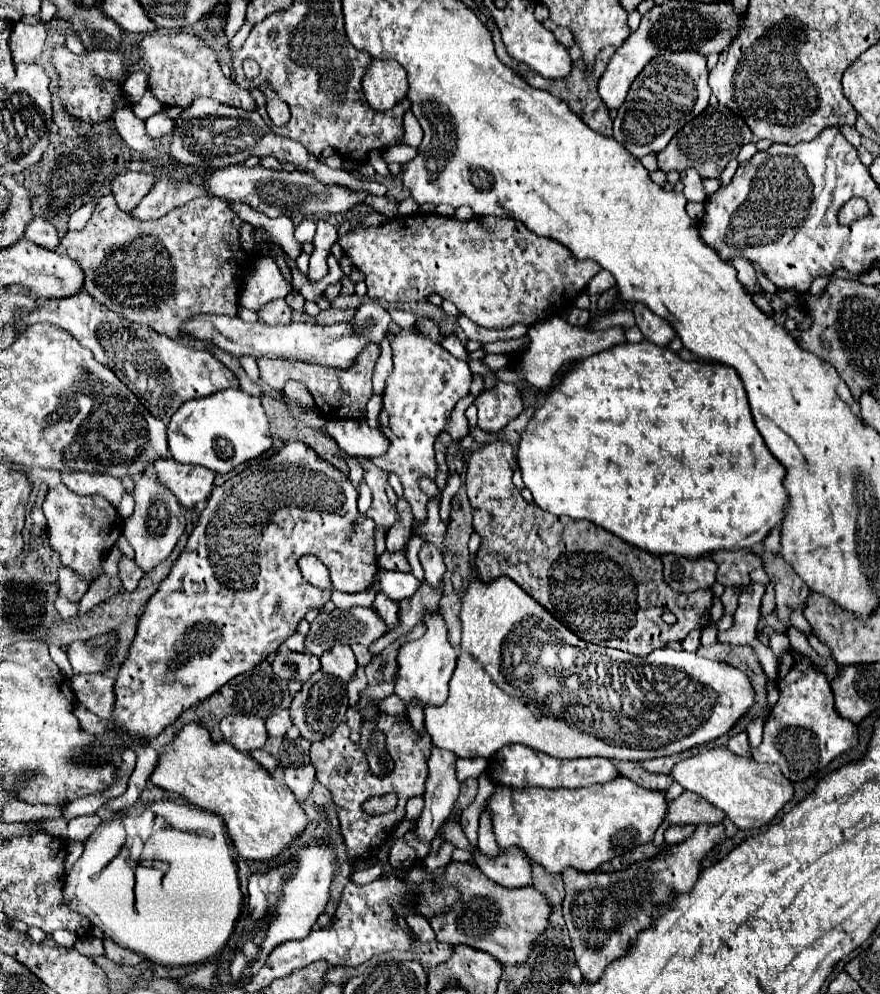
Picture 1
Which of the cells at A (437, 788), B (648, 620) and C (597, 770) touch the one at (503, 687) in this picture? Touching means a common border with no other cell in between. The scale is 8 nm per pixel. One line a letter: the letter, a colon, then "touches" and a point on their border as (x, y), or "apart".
A: touches (446, 750)
B: touches (560, 621)
C: touches (550, 754)

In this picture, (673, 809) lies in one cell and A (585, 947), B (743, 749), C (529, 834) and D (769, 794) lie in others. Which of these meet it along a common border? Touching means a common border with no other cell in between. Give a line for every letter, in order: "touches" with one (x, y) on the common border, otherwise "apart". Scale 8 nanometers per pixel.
A: touches (708, 823)
B: apart
C: touches (666, 811)
D: touches (707, 800)

